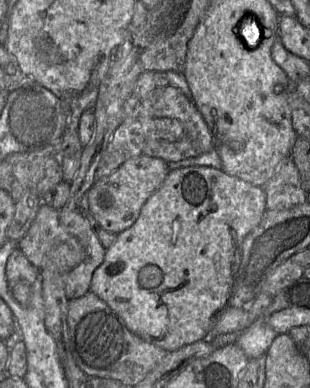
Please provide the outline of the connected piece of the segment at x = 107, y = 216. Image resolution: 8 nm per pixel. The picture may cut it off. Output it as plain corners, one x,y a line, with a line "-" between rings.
140,155
128,159
111,175
95,181
87,192
87,215
94,227
114,234
130,228
138,219
143,205
160,188
169,172
169,165
163,159

